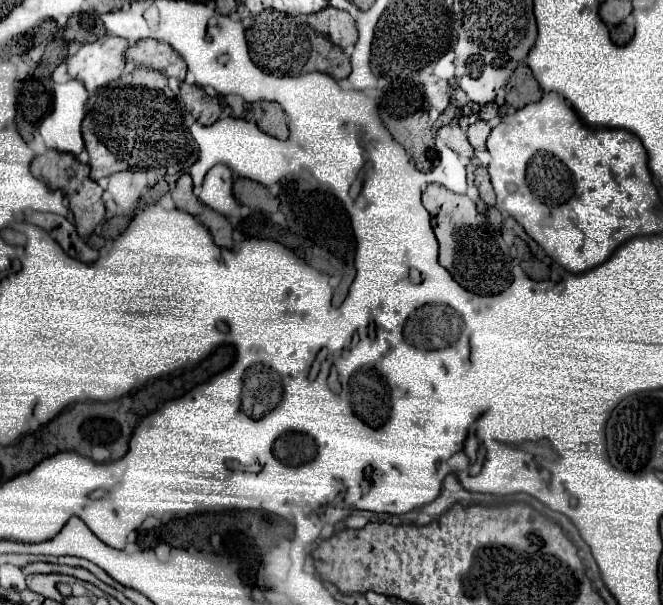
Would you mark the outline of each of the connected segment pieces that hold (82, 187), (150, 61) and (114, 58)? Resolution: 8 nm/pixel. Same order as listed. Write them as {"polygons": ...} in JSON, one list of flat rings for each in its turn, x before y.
{"polygons":[[[47,150,43,156,37,156,31,164,31,172,35,178,43,180,49,190,61,190,69,200,69,210,75,216,75,226,81,238,89,238,105,218,105,204,103,204,103,190,97,182,89,178,89,166,79,164,71,154,59,154,55,150]],[[141,40,139,44,131,46,131,50,127,52,127,62,129,66,151,66,165,72,167,76,175,76,181,82,187,74,185,60,169,44,157,40]],[[103,36,91,44,83,44,75,56,67,58,71,78,85,84,87,90,97,90,117,80,125,66,129,42,119,36]]]}

